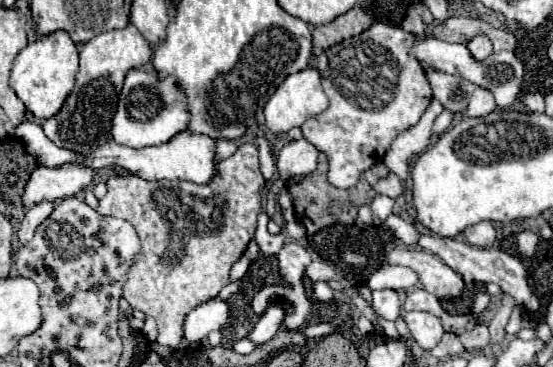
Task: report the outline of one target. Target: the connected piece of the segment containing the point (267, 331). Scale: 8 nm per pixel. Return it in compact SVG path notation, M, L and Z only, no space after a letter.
M271 305L267 307L267 311L261 315L261 319L257 321L257 325L253 327L253 331L247 335L251 341L255 343L265 343L269 339L275 337L275 333L283 327L283 320L285 316L285 311L277 305Z

